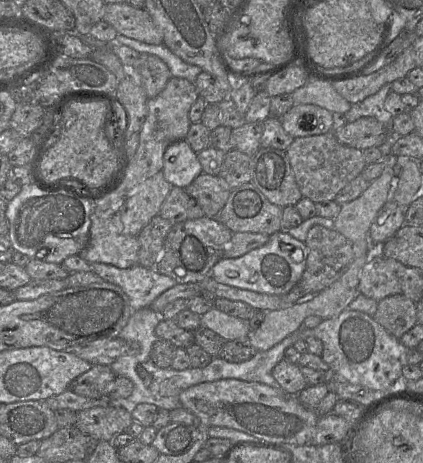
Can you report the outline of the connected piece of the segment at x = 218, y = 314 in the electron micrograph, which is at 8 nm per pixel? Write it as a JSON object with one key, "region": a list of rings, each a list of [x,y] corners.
{"region":[[[215,307],[200,316],[201,326],[211,329],[225,341],[248,337],[250,332],[248,320],[230,316]]]}

